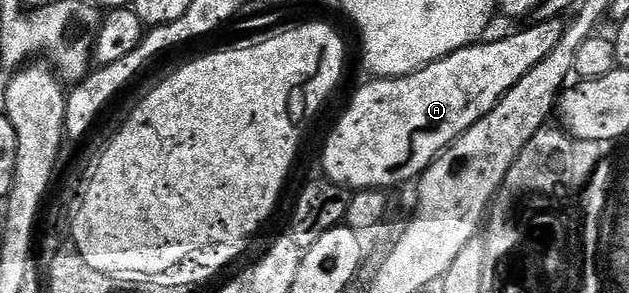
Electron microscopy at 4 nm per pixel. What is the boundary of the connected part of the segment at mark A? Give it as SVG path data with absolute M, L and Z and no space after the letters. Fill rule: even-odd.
M538 20L535 26L526 26L507 38L498 38L495 42L483 40L463 50L452 52L446 58L428 64L415 74L403 78L374 78L366 82L354 94L350 107L342 114L342 119L334 126L334 131L326 138L326 147L322 150L322 170L329 181L344 186L351 191L376 190L386 186L398 186L401 182L413 183L436 161L438 155L450 143L456 141L465 130L472 128L508 91L556 44L560 44L563 23L558 20Z

